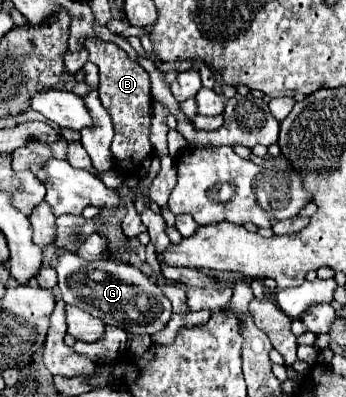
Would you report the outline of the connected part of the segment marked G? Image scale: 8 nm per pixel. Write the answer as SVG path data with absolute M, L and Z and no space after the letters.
M44 247L44 267L54 267L58 273L58 287L62 291L62 299L68 305L76 305L88 311L94 317L100 317L104 323L124 329L132 335L154 335L162 331L170 317L170 301L158 285L146 277L138 267L126 263L114 263L112 259L86 263L80 255L72 255L68 251L56 255L56 247Z

